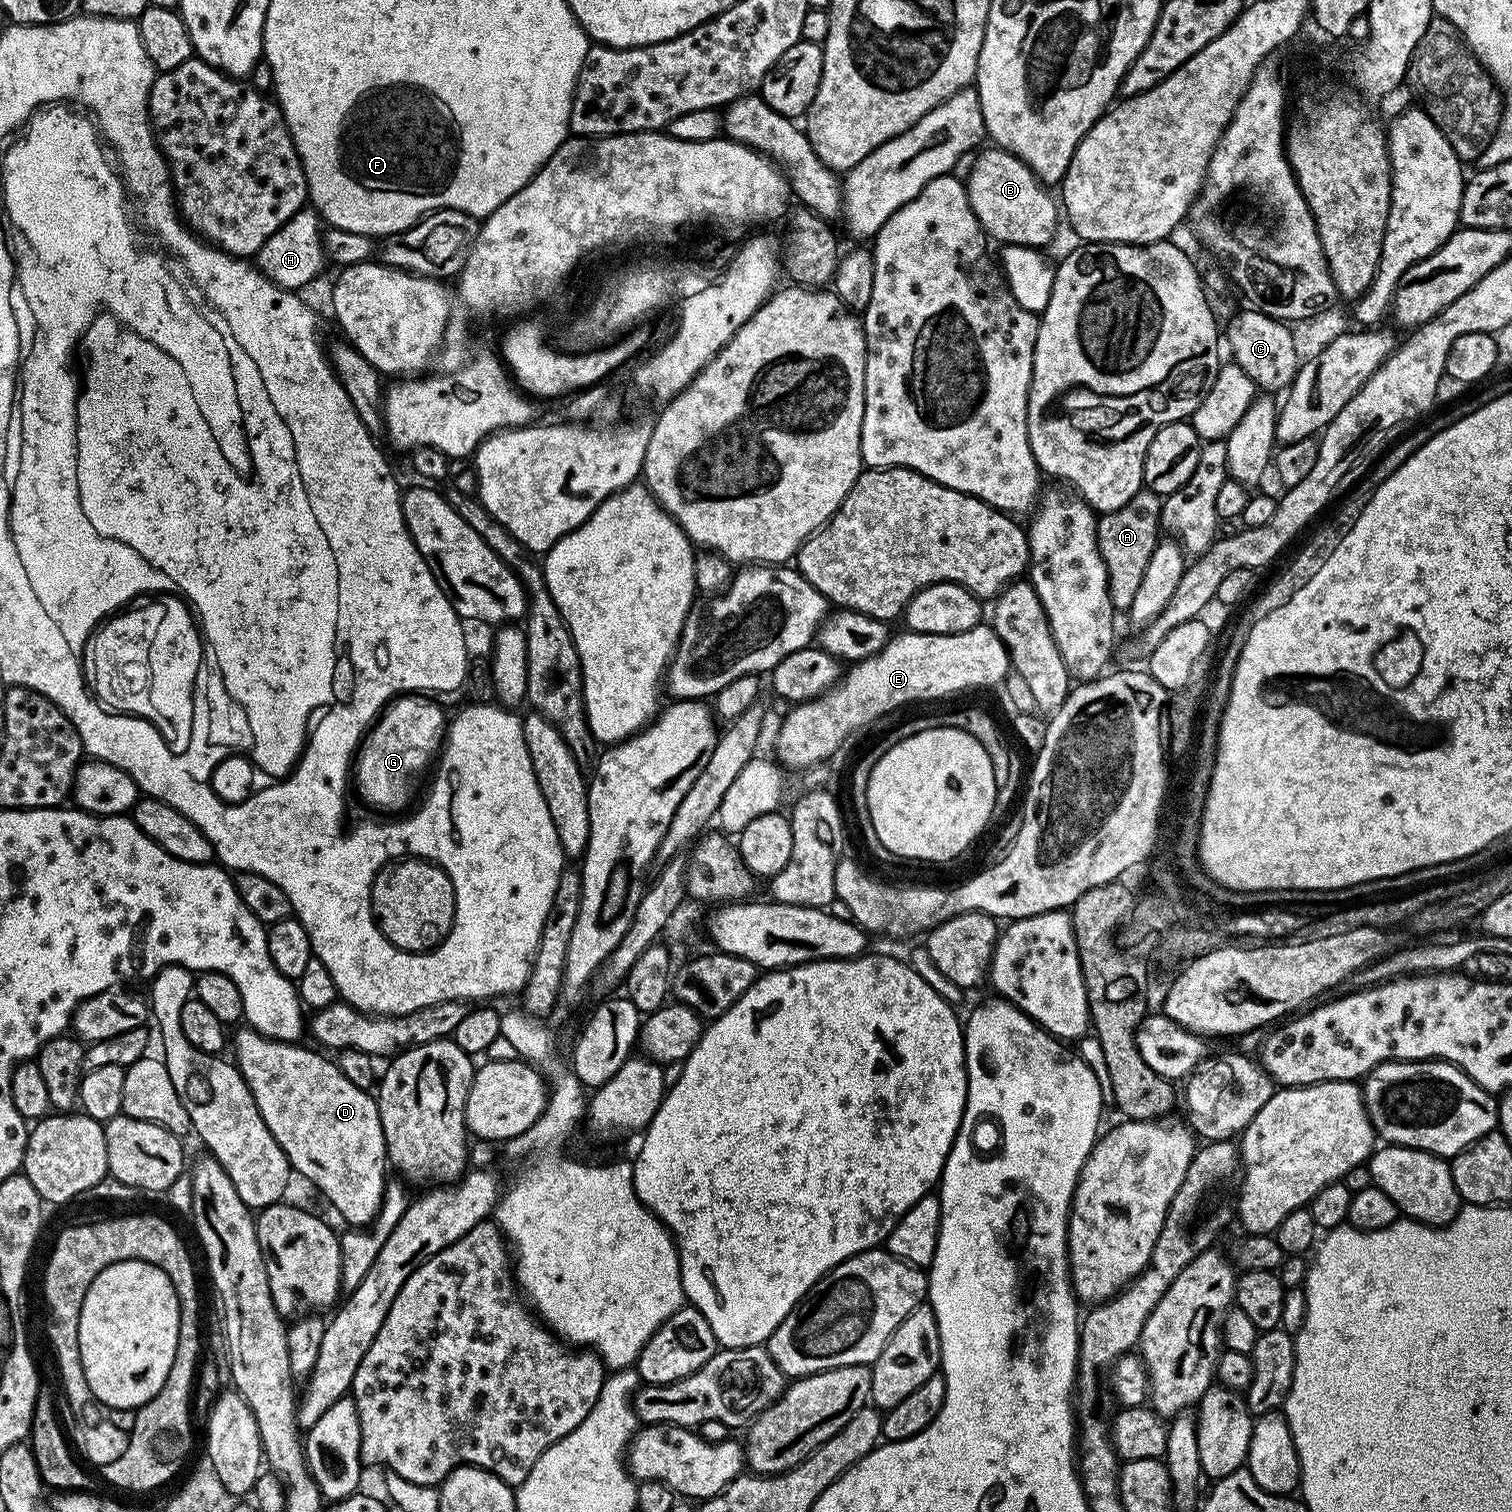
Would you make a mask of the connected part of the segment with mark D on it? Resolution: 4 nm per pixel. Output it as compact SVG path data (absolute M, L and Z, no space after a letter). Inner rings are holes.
M240 1026L235 1029L236 1037L231 1037L230 1044L236 1047L236 1056L234 1063L240 1072L244 1075L244 1081L250 1086L250 1094L254 1094L255 1105L258 1106L259 1113L262 1114L263 1121L266 1122L267 1129L273 1134L275 1141L281 1146L283 1152L288 1158L291 1169L304 1176L312 1182L323 1194L323 1196L332 1204L333 1208L347 1221L349 1227L367 1227L376 1219L380 1212L381 1202L384 1200L384 1185L387 1183L386 1170L388 1171L387 1152L385 1150L385 1136L382 1134L380 1108L376 1104L375 1097L364 1088L354 1086L352 1082L335 1064L333 1059L329 1060L308 1049L302 1047L302 1044L293 1041L271 1040L261 1035L254 1029L247 1026Z

